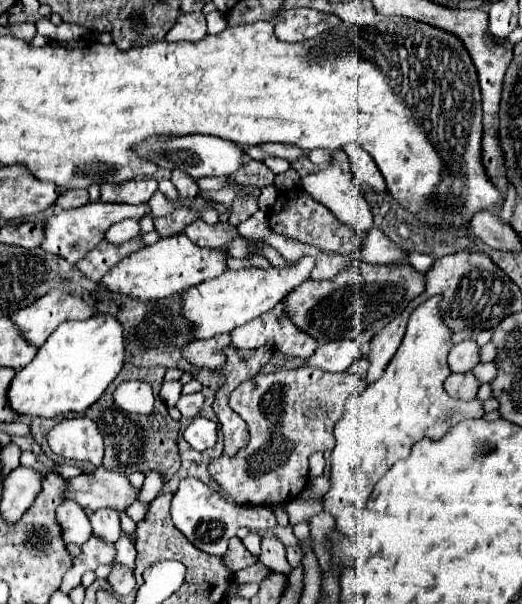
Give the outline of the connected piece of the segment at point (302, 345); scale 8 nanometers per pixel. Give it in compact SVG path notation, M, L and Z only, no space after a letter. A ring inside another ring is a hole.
M279 302L271 312L235 328L231 332L233 346L239 350L255 350L259 346L273 346L273 350L283 352L293 358L311 358L317 348L317 342L303 334L283 312L283 304Z

